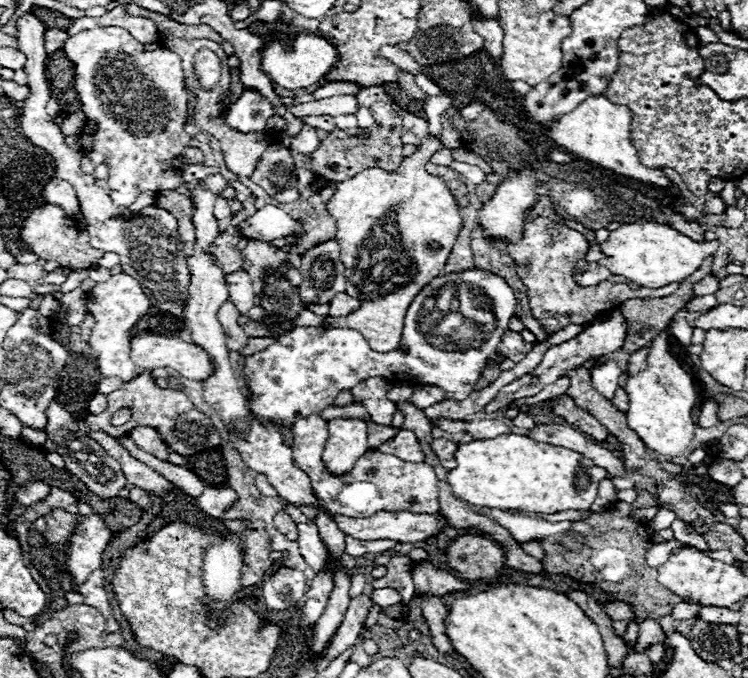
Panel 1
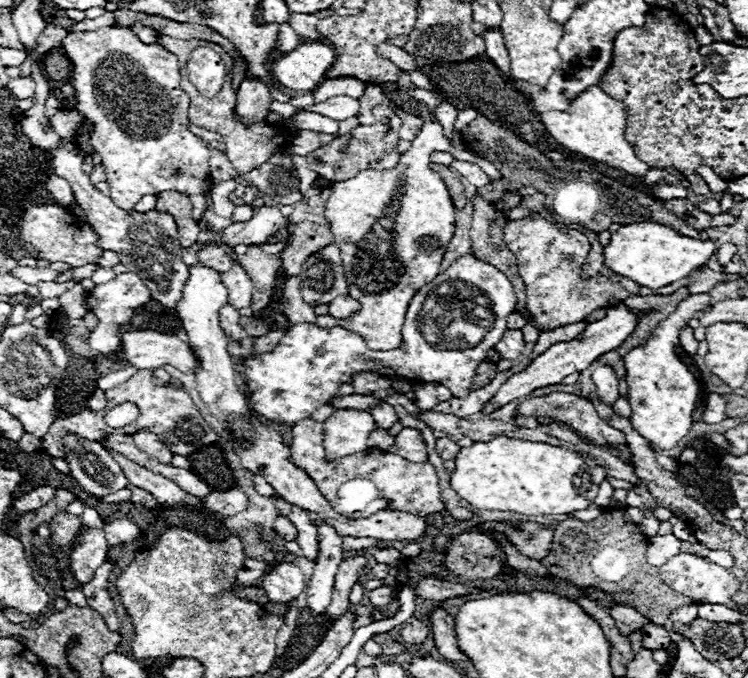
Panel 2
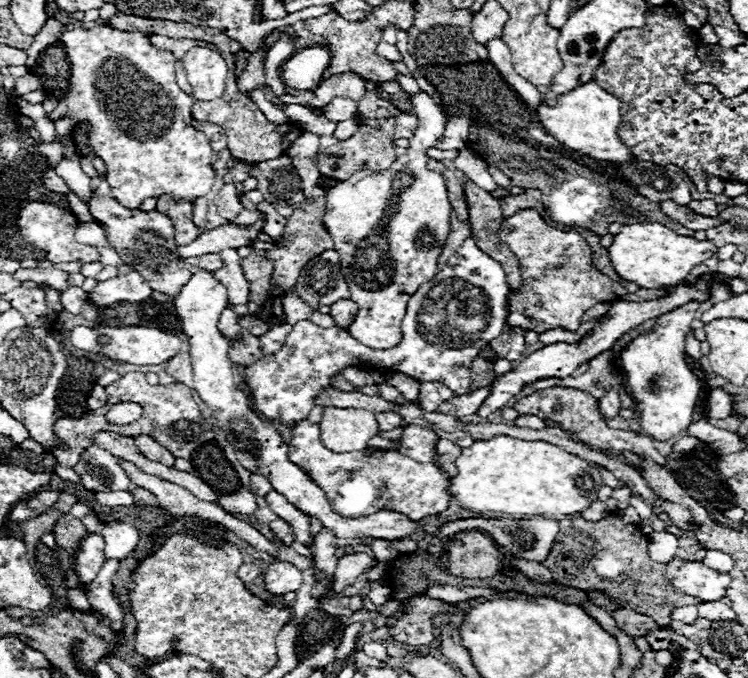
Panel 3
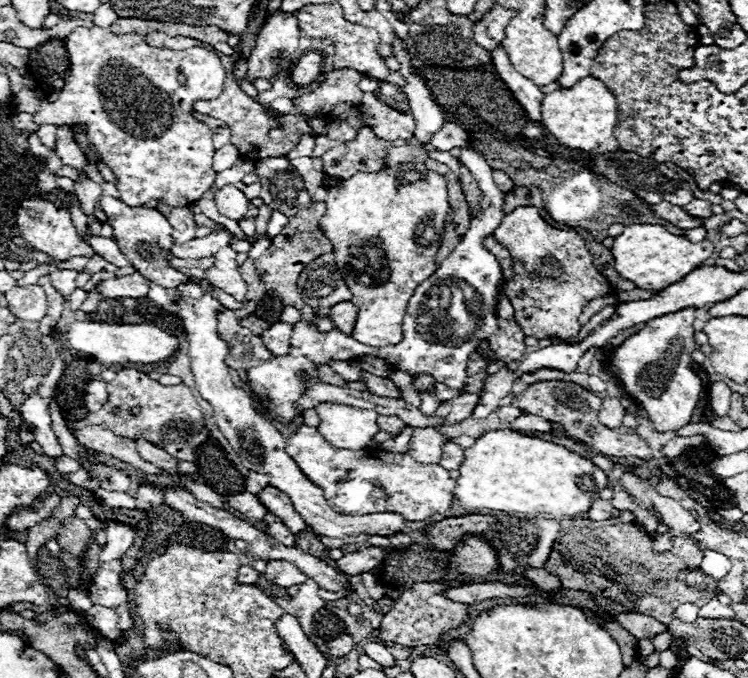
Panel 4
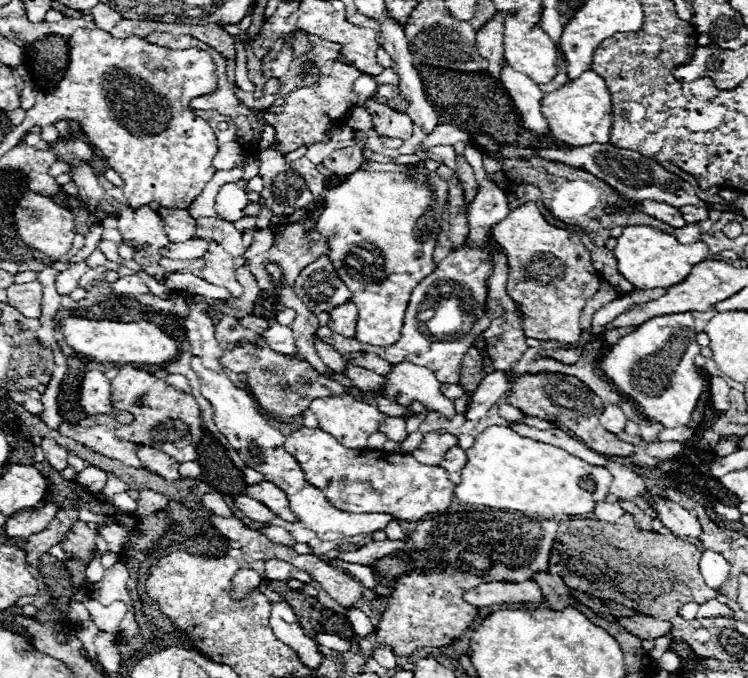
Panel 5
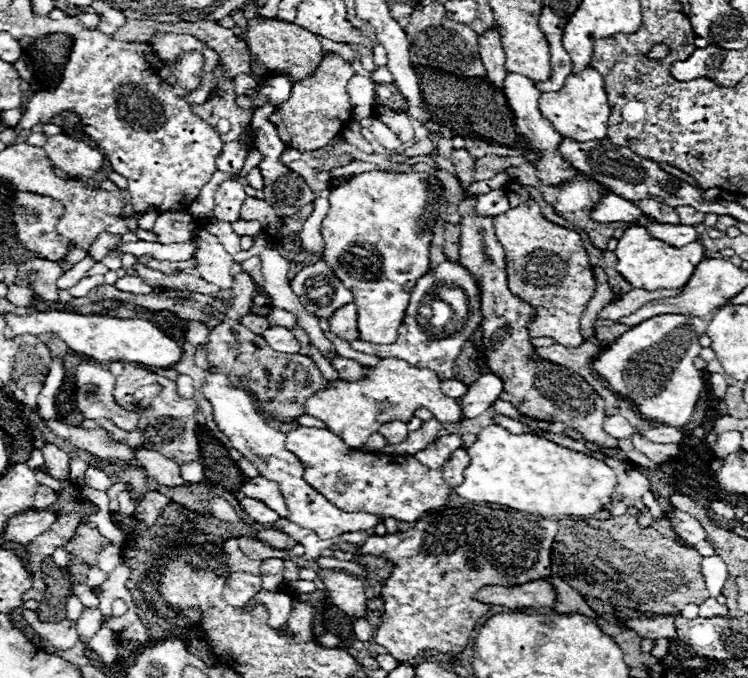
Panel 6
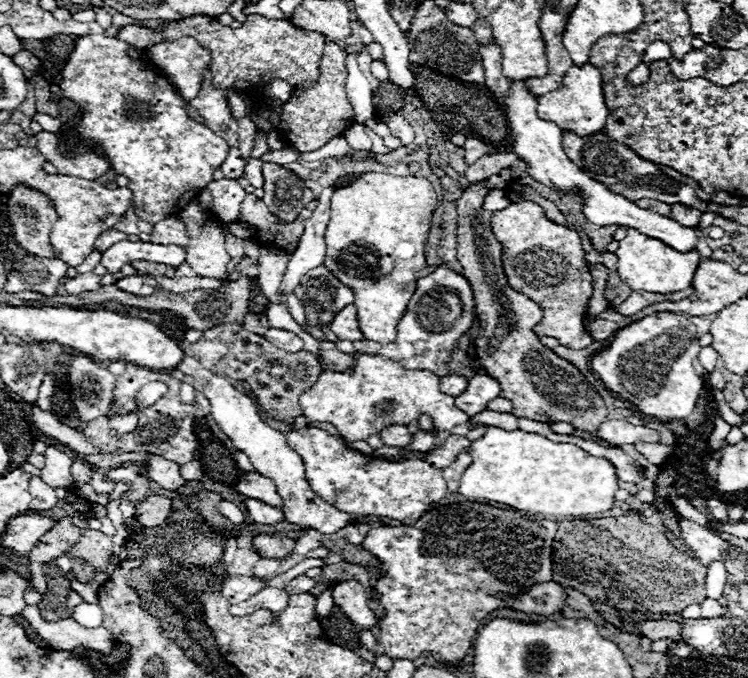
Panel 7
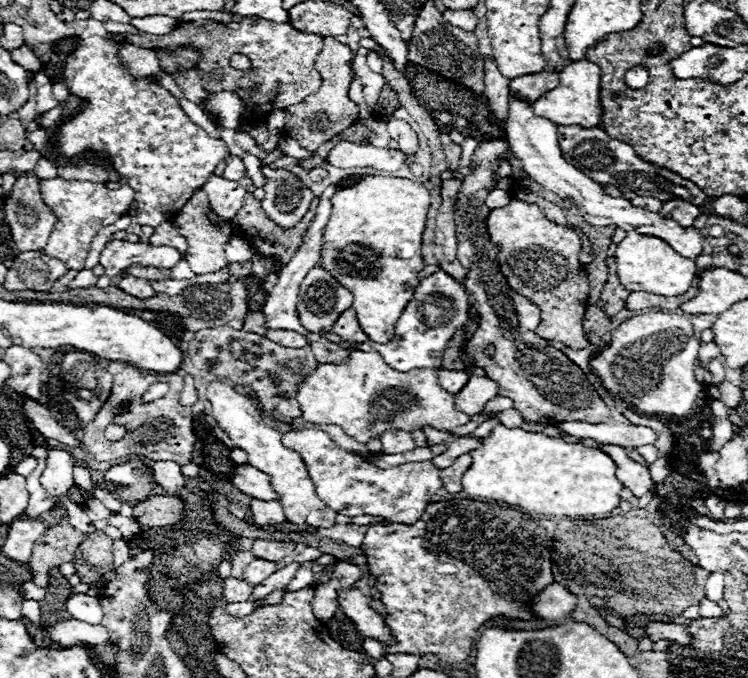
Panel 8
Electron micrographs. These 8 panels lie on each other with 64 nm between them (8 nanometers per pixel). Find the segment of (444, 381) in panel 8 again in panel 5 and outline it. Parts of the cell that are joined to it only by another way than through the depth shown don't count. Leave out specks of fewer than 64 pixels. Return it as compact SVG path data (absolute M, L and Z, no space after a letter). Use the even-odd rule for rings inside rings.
M442 384L442 386L440 386L440 392L442 392L446 398L450 398L450 400L456 400L456 398L460 398L460 396L466 394L460 384Z

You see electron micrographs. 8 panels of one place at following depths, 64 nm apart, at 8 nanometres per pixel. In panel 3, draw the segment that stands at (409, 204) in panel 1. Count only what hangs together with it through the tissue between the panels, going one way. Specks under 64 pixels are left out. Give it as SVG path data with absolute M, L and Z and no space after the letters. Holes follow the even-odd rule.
M428 92L410 94L410 102L414 108L414 116L418 118L418 128L410 138L408 154L400 156L388 170L382 172L356 172L348 180L338 182L326 194L326 214L324 226L334 240L336 252L340 252L340 264L344 278L348 280L350 298L360 304L360 310L350 324L350 334L370 348L394 348L402 342L400 324L406 314L406 302L420 288L420 284L432 280L438 272L438 256L450 232L452 206L446 194L444 176L438 172L430 172L426 168L428 156L426 148L436 146L436 140L444 132L446 118L442 110L434 104ZM488 165L488 170L498 186L504 187L509 190L511 194L521 194L524 188L514 187L511 180L498 168Z

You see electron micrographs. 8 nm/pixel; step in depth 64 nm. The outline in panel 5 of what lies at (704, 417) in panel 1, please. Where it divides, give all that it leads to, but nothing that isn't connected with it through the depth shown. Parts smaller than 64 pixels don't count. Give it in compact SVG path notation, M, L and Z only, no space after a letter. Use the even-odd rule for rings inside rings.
M712 376L710 378L710 396L712 396L714 408L720 410L722 414L728 410L728 394L730 394L730 386L720 376Z

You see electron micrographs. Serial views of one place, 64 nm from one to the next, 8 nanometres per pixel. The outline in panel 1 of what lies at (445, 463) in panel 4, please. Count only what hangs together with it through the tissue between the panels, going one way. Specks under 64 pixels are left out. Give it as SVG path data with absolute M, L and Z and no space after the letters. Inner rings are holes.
M436 438L432 442L432 450L442 462L452 462L456 448L458 448L458 444L454 444L452 440L446 440L446 438Z

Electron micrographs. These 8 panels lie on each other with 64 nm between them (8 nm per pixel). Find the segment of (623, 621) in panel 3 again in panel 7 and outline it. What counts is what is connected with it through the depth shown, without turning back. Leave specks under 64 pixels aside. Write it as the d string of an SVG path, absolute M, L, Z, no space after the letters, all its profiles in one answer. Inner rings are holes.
M646 620L636 624L636 628L642 632L642 636L654 640L662 640L662 638L670 638L670 640L682 640L680 632L680 624L678 622L670 622L670 620Z

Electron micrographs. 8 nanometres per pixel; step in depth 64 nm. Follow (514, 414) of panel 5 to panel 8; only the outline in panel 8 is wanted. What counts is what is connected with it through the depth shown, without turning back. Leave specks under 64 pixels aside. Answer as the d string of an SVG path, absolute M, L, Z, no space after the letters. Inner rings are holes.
M494 396L494 398L486 403L484 412L504 412L513 408L513 402L509 398L502 396Z

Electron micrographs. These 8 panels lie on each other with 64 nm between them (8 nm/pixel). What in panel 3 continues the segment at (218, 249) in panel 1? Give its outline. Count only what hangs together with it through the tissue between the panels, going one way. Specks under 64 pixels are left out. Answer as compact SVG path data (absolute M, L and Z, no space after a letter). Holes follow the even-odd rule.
M204 254L204 256L188 258L182 260L182 262L184 262L184 264L198 266L198 268L204 268L204 270L218 270L218 268L222 268L220 254Z

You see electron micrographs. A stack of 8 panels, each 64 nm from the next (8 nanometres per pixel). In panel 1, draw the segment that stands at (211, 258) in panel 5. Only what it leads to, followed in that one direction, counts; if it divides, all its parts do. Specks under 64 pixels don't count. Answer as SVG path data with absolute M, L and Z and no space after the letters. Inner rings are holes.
M240 270L240 272L226 274L224 280L228 284L232 304L236 304L236 308L240 310L240 314L246 314L254 306L254 296L256 296L250 276L244 270Z

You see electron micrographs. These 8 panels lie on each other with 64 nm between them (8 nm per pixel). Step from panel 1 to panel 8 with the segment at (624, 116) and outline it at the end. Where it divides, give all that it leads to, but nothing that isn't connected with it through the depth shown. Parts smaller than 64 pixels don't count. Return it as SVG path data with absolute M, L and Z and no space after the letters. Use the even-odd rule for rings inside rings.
M588 60L572 62L568 68L560 70L560 84L556 90L546 92L532 104L534 114L552 120L560 126L572 126L580 124L584 128L600 126L600 68Z

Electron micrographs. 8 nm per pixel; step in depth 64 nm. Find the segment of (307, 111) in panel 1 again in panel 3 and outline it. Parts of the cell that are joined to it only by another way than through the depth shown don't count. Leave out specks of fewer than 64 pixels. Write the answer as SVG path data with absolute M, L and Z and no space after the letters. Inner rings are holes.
M336 98L332 100L328 106L320 108L322 114L332 120L332 122L342 122L345 120L350 120L351 118L356 118L358 114L358 104L354 100L348 100L348 98Z

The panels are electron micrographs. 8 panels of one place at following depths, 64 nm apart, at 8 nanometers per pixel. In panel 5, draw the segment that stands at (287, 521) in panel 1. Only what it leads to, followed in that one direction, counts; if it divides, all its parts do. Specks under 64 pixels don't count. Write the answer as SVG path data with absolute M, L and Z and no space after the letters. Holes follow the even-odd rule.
M266 526L266 528L262 528L260 530L264 536L268 536L268 540L272 540L272 542L276 542L276 544L284 544L284 546L294 546L296 542L294 542L294 538L290 536L290 532L286 532L284 528L280 528L280 526Z

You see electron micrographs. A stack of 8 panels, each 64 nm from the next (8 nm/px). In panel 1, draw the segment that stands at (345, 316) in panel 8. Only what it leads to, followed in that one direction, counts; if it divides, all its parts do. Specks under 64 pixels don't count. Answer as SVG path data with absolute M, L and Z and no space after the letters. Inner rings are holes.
M346 292L336 294L330 302L330 316L340 318L340 316L348 316L348 312L354 312L356 308L360 308L360 302L352 296L348 296Z

